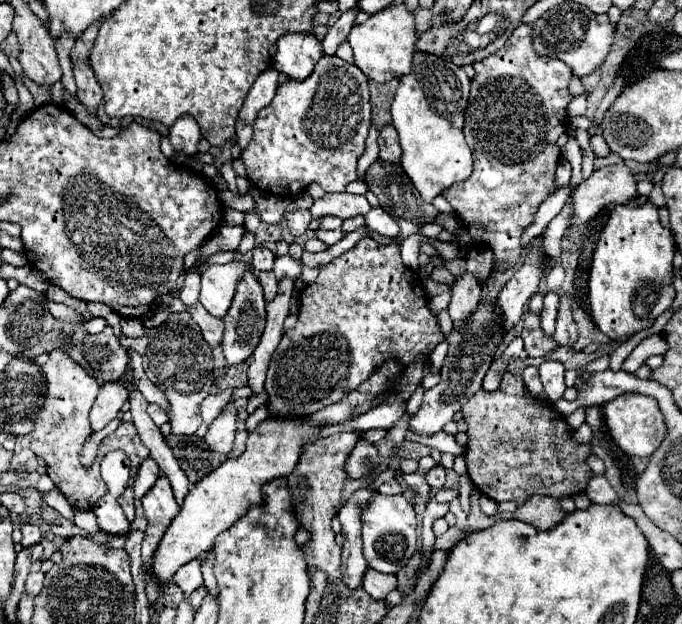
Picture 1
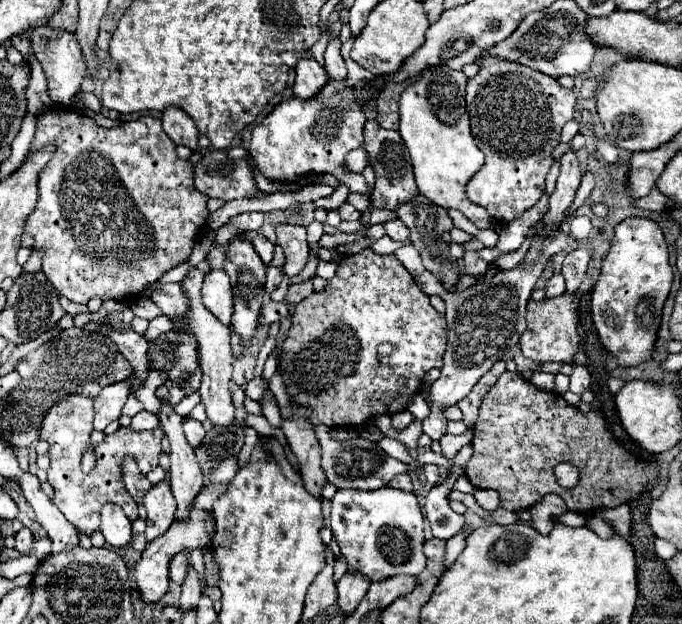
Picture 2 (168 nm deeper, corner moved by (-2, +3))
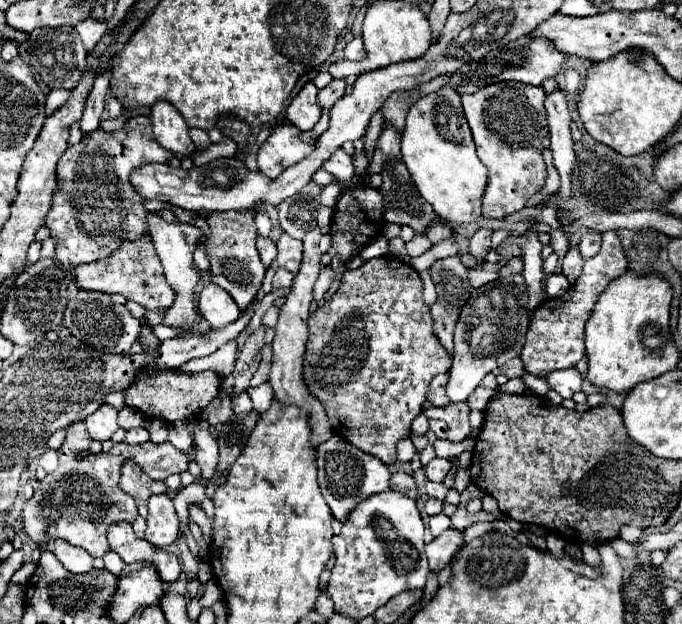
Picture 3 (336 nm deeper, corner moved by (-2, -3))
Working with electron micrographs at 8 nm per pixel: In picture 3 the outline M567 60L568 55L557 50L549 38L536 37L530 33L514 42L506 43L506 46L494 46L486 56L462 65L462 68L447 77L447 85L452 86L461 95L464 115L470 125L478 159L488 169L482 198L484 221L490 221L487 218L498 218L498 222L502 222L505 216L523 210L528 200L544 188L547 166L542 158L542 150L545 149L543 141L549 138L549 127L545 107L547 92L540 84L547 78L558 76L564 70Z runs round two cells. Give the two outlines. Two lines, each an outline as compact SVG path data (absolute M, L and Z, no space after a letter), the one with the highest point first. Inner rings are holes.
M530 33L514 42L506 43L506 46L496 45L486 56L462 65L462 68L447 77L447 85L452 86L460 95L474 94L489 84L506 81L540 86L547 78L558 76L564 70L567 60L568 55L557 50L549 38L536 37Z
M514 81L489 84L489 86L481 88L478 90L478 92L474 92L474 94L461 95L461 103L464 110L464 115L468 121L468 124L470 125L470 131L473 135L478 159L481 160L482 164L484 164L484 166L486 166L488 169L487 184L482 198L482 217L484 221L490 221L487 220L487 218L498 218L498 222L500 223L505 216L509 216L510 214L523 210L528 200L530 200L534 194L540 192L540 190L542 190L546 184L547 166L545 164L544 158L542 158L542 150L545 149L545 146L543 146L543 141L545 141L546 138L549 138L548 113L546 112L545 107L546 96L547 92L542 86L533 86L532 84L523 84L522 82Z

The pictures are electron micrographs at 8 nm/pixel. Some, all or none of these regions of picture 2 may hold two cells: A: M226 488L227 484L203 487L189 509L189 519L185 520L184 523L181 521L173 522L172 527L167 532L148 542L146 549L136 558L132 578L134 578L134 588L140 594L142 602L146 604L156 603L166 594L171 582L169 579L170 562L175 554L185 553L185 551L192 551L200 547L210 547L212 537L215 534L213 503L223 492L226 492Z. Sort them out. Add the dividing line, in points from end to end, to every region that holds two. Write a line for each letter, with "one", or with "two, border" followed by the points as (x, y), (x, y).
A: one

